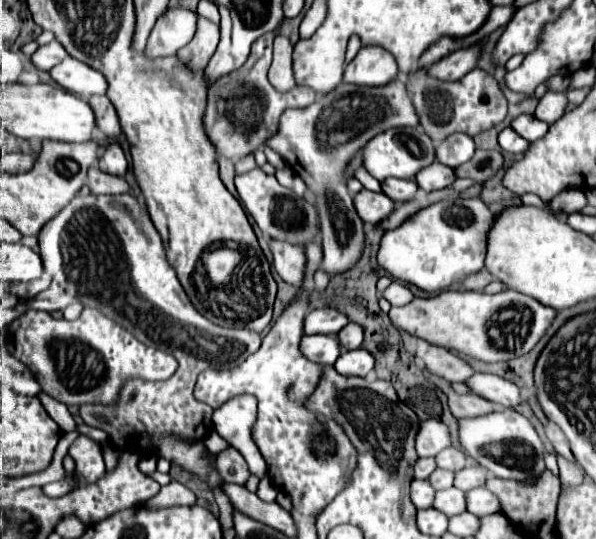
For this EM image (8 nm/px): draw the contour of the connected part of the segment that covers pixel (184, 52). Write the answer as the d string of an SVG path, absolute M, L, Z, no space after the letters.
M199 16L197 32L195 32L193 40L177 52L177 58L189 70L199 72L211 60L211 56L213 56L213 52L217 48L217 42L219 42L219 26Z

